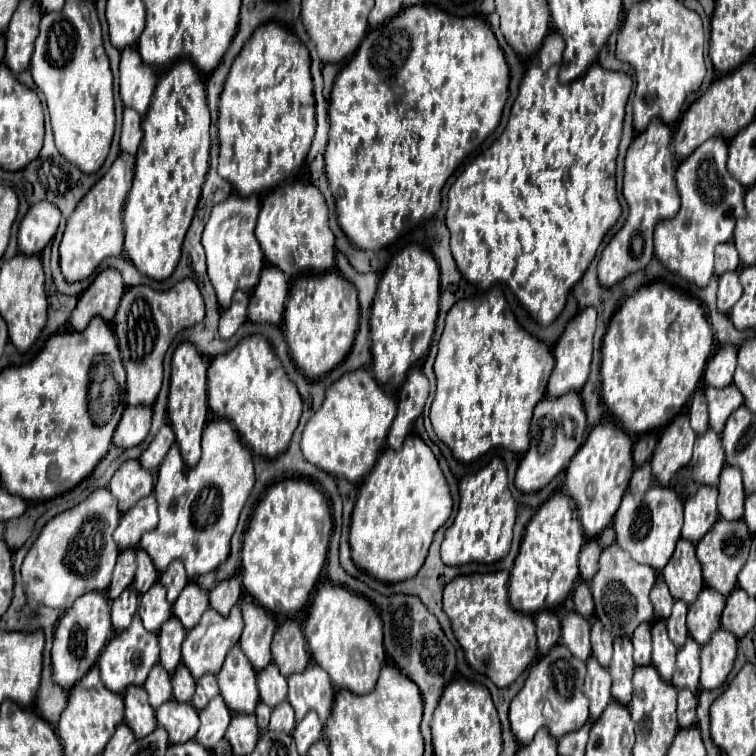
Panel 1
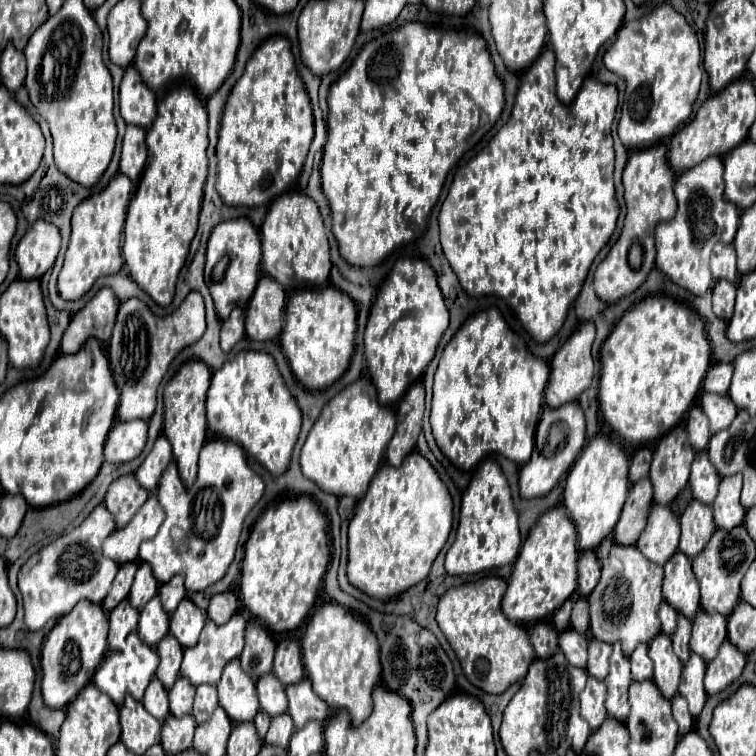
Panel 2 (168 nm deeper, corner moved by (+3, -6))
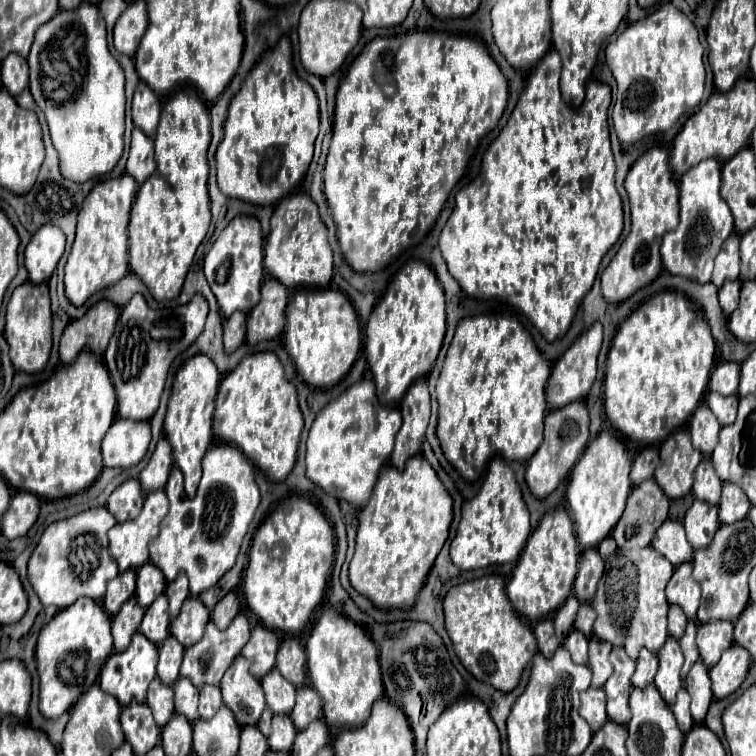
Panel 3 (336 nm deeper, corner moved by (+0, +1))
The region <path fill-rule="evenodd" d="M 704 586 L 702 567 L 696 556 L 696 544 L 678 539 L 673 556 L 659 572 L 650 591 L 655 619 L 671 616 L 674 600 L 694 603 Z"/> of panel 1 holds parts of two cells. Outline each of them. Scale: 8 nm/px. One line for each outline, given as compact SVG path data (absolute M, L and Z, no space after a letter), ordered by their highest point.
M678 539L673 556L659 575L669 587L674 600L694 603L704 586L701 563L696 556L696 544Z
M658 576L650 591L650 601L654 610L655 619L667 620L671 616L674 605L674 597L671 596L669 587L665 584L662 576Z

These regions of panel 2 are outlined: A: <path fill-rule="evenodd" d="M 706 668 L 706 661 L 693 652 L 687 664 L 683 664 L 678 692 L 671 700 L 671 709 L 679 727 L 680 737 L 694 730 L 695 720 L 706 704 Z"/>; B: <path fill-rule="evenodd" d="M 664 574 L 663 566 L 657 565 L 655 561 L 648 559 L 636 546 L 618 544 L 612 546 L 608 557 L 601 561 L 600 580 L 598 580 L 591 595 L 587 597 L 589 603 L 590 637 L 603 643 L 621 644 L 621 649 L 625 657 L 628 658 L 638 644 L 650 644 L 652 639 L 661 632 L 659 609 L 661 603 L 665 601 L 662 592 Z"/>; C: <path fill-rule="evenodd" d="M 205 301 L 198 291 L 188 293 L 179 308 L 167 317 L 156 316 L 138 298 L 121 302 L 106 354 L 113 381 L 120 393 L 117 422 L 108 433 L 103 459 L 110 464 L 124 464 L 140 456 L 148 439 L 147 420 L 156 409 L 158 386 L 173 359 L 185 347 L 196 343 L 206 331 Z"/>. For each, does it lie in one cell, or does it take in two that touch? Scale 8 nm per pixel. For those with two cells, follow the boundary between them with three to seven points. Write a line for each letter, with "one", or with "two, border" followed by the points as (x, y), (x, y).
A: two, border (677, 694), (686, 702), (688, 712), (694, 720)
B: one
C: two, border (117, 420), (142, 419), (146, 421)

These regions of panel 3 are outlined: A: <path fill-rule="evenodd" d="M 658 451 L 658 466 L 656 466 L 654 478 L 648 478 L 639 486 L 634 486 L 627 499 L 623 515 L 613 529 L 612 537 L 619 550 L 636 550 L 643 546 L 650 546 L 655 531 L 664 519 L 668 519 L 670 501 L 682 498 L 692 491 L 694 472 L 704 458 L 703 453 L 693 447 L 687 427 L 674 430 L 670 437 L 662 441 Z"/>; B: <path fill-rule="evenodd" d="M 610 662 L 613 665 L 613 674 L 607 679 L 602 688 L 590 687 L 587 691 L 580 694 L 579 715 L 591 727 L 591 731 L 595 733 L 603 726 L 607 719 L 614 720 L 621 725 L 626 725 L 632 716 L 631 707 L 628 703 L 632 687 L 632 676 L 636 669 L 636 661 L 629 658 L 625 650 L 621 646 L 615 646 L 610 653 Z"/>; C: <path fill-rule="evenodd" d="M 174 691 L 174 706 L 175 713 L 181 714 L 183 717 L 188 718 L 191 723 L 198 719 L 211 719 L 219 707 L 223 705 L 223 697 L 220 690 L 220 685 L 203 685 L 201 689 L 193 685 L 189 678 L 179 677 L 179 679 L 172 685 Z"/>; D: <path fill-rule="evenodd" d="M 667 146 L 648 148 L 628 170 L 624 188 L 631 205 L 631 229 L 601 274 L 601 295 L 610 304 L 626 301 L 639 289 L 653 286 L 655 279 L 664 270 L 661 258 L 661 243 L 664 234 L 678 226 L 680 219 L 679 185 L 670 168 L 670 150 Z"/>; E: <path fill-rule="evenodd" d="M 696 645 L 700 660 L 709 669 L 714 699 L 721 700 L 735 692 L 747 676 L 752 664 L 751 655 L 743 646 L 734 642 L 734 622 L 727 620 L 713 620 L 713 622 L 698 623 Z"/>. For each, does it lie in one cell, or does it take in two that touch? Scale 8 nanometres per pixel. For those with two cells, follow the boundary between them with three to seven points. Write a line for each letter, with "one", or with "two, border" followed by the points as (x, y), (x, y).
A: two, border (654, 478), (653, 481), (671, 499)
B: two, border (603, 687), (607, 699), (605, 711), (608, 718)
C: two, border (199, 689), (197, 713), (200, 718)
D: one
E: two, border (733, 641), (720, 655), (711, 668)

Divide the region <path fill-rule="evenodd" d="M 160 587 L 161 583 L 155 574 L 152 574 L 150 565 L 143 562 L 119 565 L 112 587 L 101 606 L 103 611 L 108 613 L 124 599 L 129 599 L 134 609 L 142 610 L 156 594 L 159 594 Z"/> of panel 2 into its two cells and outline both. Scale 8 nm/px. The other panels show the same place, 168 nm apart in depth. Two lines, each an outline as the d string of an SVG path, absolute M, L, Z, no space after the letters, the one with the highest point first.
M132 562L132 564L119 565L118 573L113 581L112 587L101 603L103 611L106 613L112 611L112 609L116 608L124 599L129 597L137 570L137 564L137 562Z
M138 562L134 582L127 599L134 609L142 610L156 594L159 594L160 587L161 583L156 579L155 574L152 574L150 565Z

